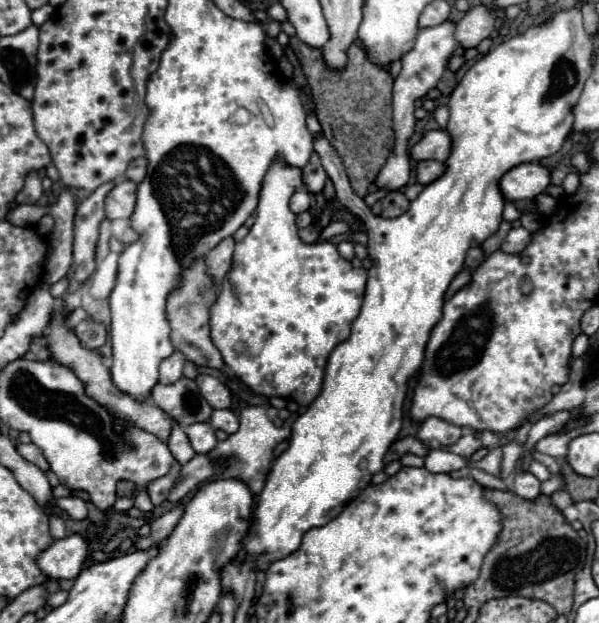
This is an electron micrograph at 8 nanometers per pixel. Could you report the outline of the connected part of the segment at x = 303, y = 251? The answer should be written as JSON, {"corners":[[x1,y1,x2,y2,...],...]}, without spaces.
{"corners":[[277,161,271,165,269,173,265,175,265,181,263,181,263,189,261,189,261,195,259,195,259,207,257,207,257,217,255,217,255,223,253,227,249,229,249,233,245,235,243,241,235,243,235,251,233,251,233,265,231,265,231,271,227,273,227,277,223,279,221,287,219,287,219,293,217,293,217,299,211,307,211,319,209,319,209,325,211,325,211,339,213,339,213,345,221,351,221,357,225,361,225,365,229,369,235,371,235,375,247,385,251,387,253,391,257,391,259,395,265,395,265,397,287,397,287,399,293,399,297,401,299,405,309,405,321,391,321,385,323,385,323,375,325,375,325,365,327,365,327,359,331,355,331,351,349,337,349,331,351,331,351,323,355,321,355,317,359,315,359,307,363,303,363,293,365,293,365,283,367,283,367,271,363,267,353,267,351,261,343,259,339,253,337,253,337,247,333,243,303,243,299,239,299,229,295,225,295,213,291,213,289,209,289,197,297,191,297,187,301,187,301,171,299,169,293,169,293,167,287,167,283,161]]}

